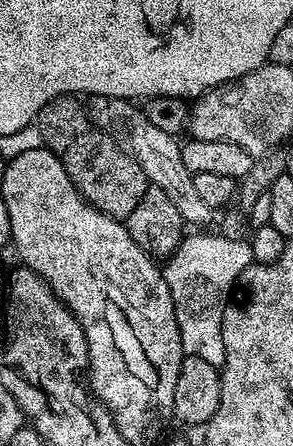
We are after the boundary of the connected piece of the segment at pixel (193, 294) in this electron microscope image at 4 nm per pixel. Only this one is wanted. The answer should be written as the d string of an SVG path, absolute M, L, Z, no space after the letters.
M194 232L181 239L180 246L172 257L165 261L162 268L167 287L170 288L171 299L174 300L175 318L178 320L179 336L182 340L185 355L204 358L215 364L225 360L225 344L222 343L222 316L231 298L240 272L244 271L252 261L252 248L246 241L232 241L213 234L206 236L204 232Z

